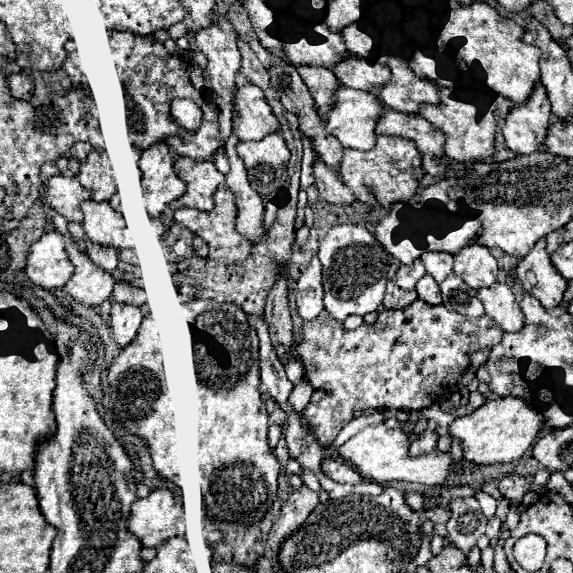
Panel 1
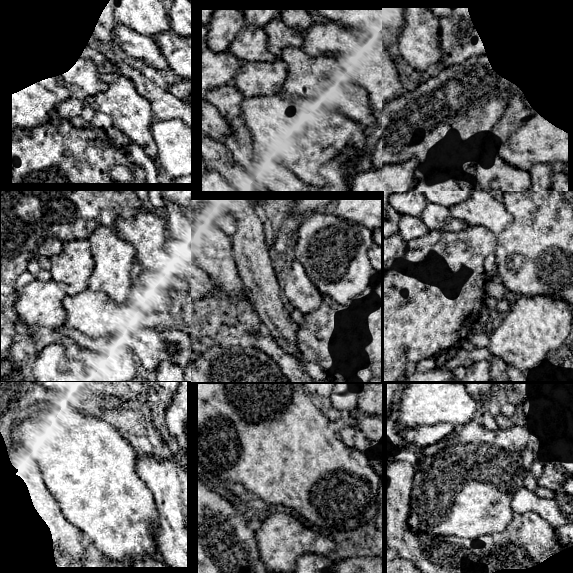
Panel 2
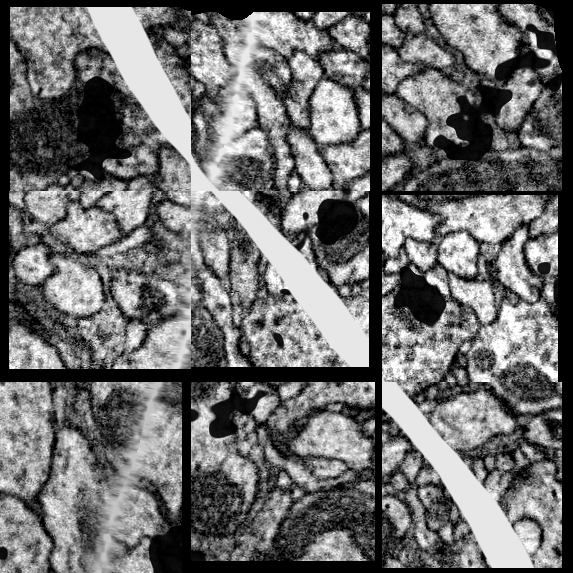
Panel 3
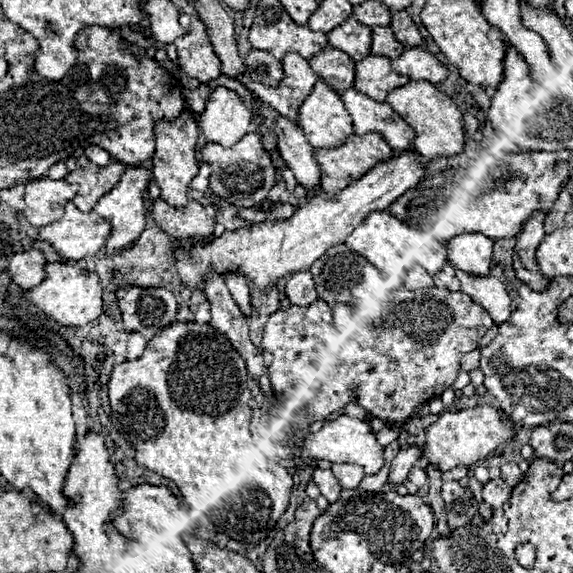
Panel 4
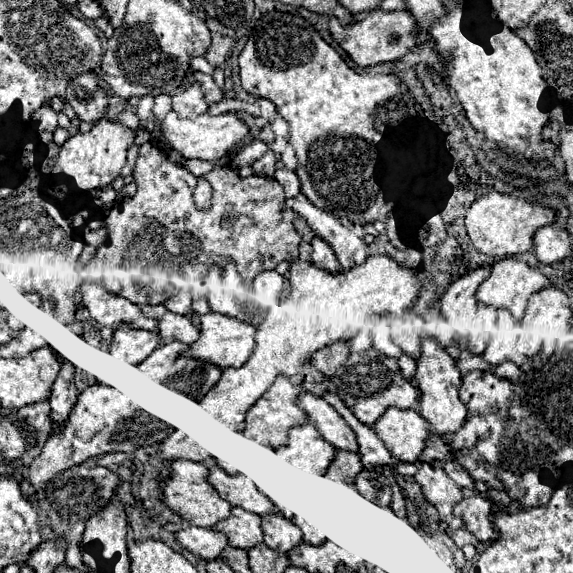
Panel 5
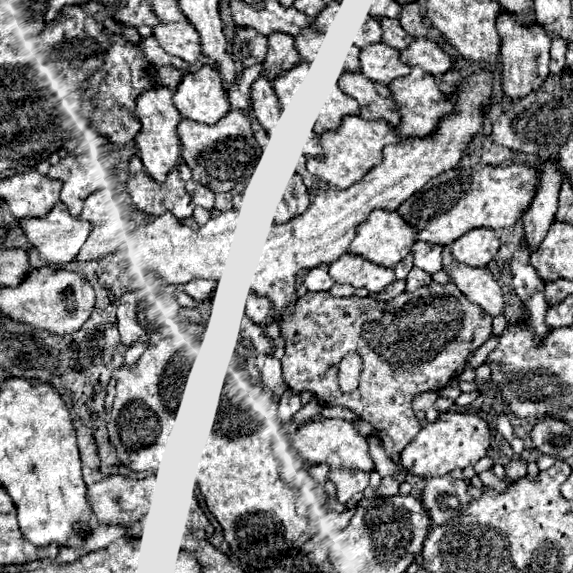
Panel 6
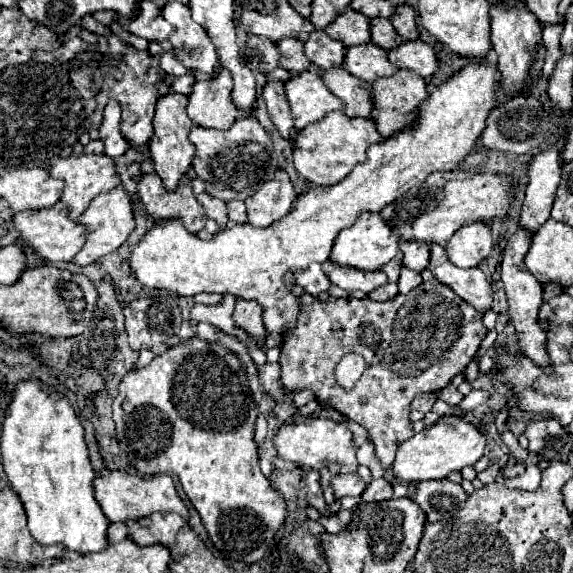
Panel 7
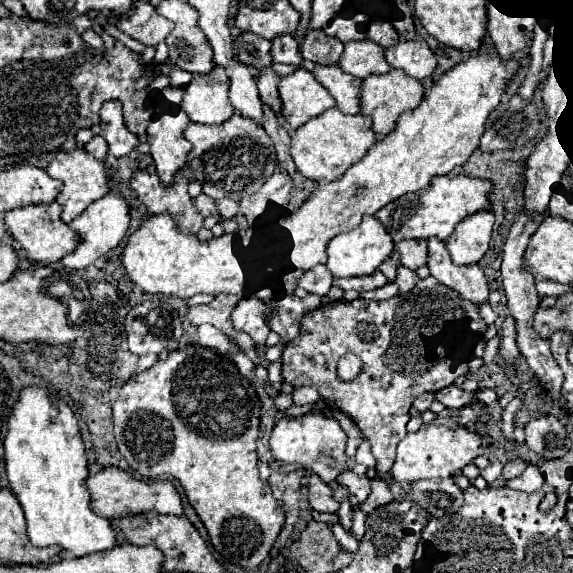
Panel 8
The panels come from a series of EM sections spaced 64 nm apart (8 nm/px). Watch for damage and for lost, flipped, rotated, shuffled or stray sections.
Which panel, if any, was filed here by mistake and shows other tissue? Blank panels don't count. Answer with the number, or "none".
none

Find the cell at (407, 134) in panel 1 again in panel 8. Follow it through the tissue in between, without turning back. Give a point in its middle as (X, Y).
(346, 89)

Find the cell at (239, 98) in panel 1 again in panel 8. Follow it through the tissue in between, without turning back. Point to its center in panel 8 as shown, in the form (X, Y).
(206, 101)

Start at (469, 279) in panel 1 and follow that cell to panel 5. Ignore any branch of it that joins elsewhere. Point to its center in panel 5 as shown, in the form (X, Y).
(129, 347)

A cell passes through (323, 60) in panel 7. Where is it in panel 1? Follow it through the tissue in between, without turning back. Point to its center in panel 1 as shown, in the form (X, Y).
(353, 72)

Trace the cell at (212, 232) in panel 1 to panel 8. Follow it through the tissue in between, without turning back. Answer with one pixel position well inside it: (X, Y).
(173, 200)

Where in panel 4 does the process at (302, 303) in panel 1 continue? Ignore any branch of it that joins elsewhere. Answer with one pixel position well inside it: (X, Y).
(301, 290)

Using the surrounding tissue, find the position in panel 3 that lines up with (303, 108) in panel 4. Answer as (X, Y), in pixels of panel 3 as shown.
(306, 101)

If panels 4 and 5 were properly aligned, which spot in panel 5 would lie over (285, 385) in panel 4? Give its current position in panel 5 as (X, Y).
(265, 189)

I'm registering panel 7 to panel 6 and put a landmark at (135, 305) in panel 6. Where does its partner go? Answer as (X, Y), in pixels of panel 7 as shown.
(143, 304)

